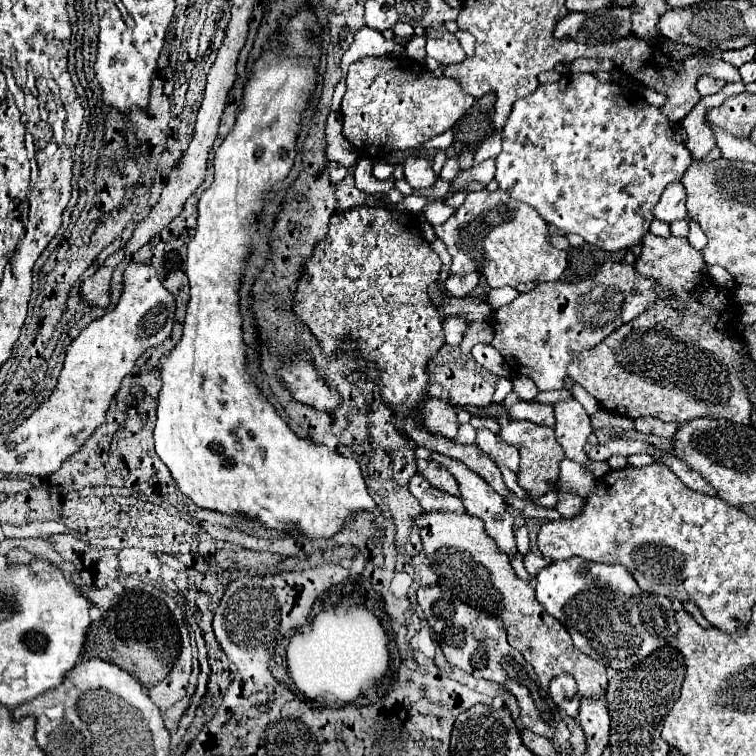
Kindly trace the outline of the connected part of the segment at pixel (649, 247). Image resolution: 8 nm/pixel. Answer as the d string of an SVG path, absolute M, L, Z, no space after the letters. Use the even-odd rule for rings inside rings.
M648 233L642 241L642 253L634 263L634 269L642 277L650 277L656 283L656 303L630 323L618 327L592 351L584 351L574 363L570 363L568 375L576 383L580 383L590 395L594 395L600 401L602 409L630 419L652 415L668 423L686 423L696 417L724 417L736 423L750 425L752 403L740 377L742 361L748 349L742 337L732 331L732 323L738 317L736 307L731 304L727 295L730 291L714 283L702 251L694 249L686 237L682 239L672 235L670 239L664 239ZM670 297L674 297L686 313L680 313L676 307L672 307Z

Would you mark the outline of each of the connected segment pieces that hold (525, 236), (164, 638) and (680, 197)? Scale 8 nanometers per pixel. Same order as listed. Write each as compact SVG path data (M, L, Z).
M486 189L468 193L466 201L456 209L456 213L454 213L446 223L434 225L434 233L448 245L448 251L450 251L450 255L452 255L452 267L450 267L450 273L470 273L470 271L484 273L490 287L506 287L506 285L510 285L510 287L514 287L516 291L524 293L524 291L530 291L532 285L538 285L538 283L534 283L534 281L538 281L540 277L542 277L542 283L544 283L544 281L556 281L556 279L560 279L560 275L562 275L562 271L564 271L564 267L566 267L566 255L568 255L568 253L566 253L566 251L554 249L554 247L548 243L548 223L536 213L534 207L524 205L524 203L520 203L520 201L514 201L508 193L502 193L502 189L498 189L498 191L494 191L494 193L490 193L490 191L486 191Z
M126 591L120 601L102 615L102 619L92 621L84 641L84 659L100 657L110 663L116 663L130 675L134 675L144 687L152 687L160 683L180 653L180 631L170 609L164 601L142 593L142 591Z
M674 181L664 189L660 203L654 207L654 215L656 215L656 219L666 221L666 223L688 217L688 213L686 213L686 189L682 189L680 181Z

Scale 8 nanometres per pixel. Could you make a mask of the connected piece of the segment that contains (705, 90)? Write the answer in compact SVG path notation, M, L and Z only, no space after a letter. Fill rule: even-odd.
M704 75L704 77L700 77L700 79L698 79L696 89L700 91L700 95L702 95L702 97L706 97L706 95L712 95L712 93L718 93L724 85L726 85L726 81L722 81L722 79L714 79L714 77Z

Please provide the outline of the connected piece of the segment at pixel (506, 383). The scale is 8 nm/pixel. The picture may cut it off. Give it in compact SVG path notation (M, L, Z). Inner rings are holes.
M498 377L498 383L496 383L496 393L494 393L494 399L492 401L504 401L504 397L512 391L512 381L506 379L506 377Z

